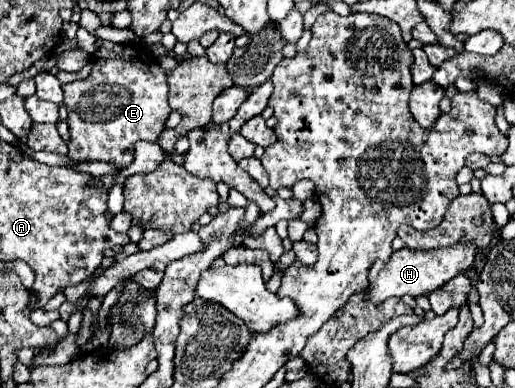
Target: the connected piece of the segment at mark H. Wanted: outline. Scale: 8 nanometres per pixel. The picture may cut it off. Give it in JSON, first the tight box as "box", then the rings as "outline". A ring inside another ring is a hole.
{"box":[369,247,477,303],"outline":[[[407,247],[395,251],[389,259],[389,263],[377,261],[371,271],[369,271],[369,297],[373,303],[383,303],[389,297],[419,297],[419,295],[429,295],[435,289],[441,289],[447,281],[451,281],[455,275],[461,271],[467,271],[475,259],[477,249],[473,247],[441,247],[433,251],[411,251]]]}

